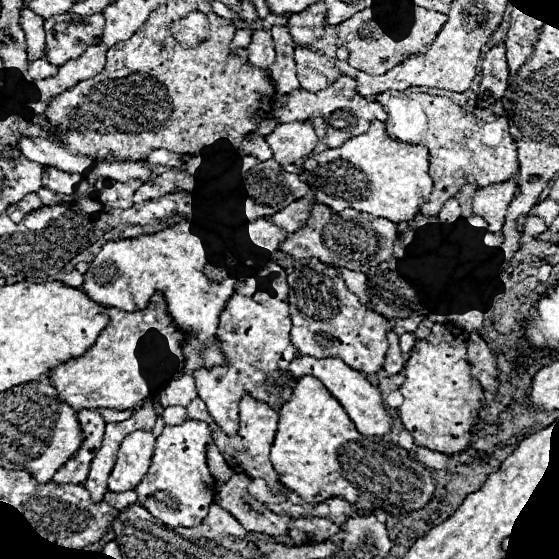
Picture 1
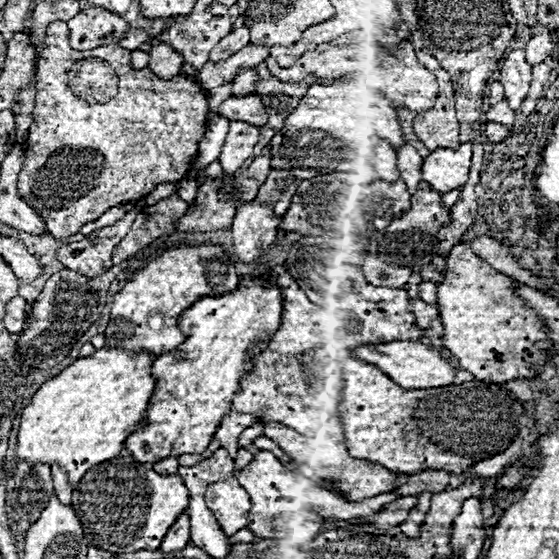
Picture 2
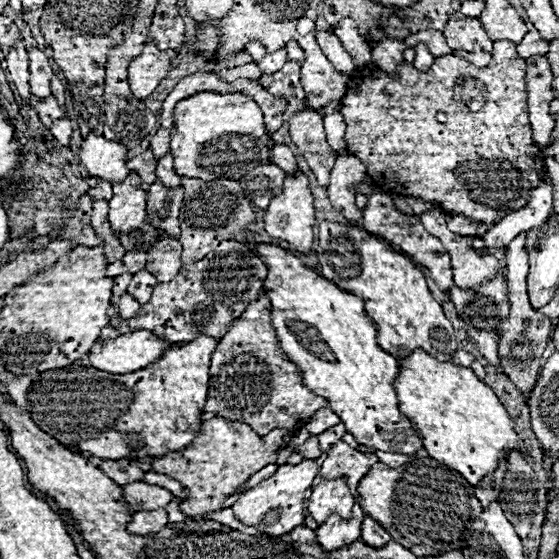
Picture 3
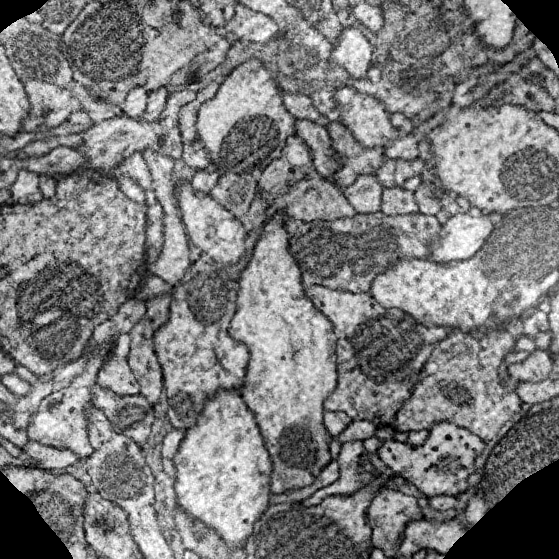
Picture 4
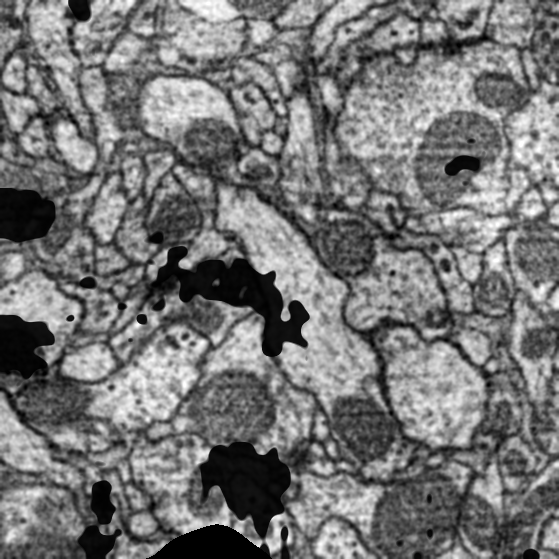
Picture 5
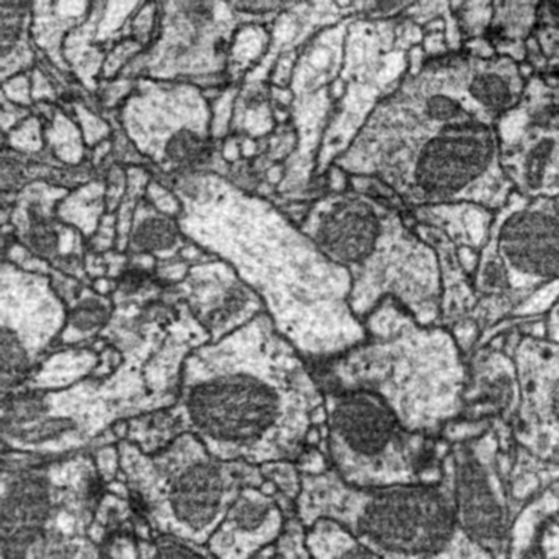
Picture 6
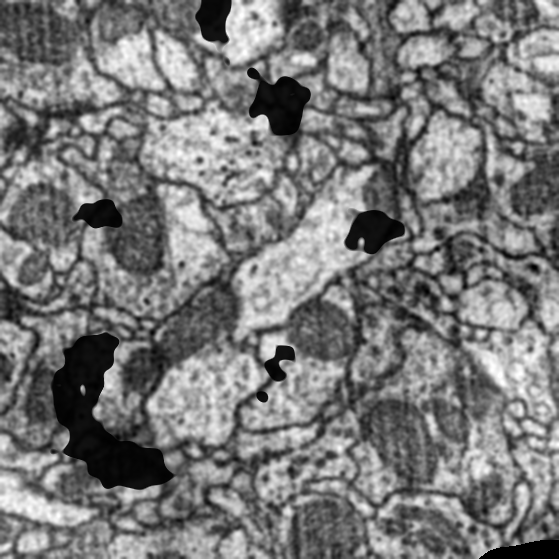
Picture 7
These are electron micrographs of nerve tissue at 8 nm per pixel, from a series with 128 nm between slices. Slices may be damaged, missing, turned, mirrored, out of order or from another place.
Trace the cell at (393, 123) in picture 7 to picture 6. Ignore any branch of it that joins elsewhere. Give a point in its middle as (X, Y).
(105, 148)

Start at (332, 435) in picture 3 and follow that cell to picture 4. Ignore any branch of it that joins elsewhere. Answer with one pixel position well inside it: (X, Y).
(359, 432)

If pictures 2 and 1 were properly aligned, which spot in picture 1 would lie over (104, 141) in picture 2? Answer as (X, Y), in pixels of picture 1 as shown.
(174, 88)

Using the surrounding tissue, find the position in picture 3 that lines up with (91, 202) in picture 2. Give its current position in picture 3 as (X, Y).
(468, 206)

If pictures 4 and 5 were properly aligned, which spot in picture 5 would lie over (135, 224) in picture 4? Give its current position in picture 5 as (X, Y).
(360, 142)

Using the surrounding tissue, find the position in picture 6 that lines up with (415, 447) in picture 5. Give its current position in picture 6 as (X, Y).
(416, 444)

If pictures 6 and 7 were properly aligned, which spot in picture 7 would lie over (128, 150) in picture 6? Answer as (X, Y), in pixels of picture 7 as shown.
(406, 131)

